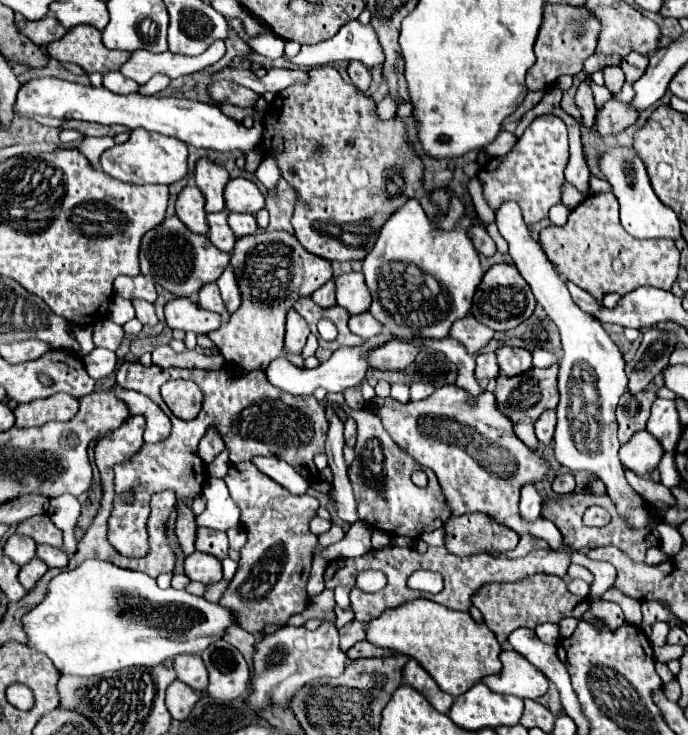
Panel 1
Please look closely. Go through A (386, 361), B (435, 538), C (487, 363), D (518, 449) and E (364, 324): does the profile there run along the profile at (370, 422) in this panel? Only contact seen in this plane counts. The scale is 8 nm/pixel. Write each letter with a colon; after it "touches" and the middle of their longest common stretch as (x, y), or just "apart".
A: apart
B: touches (430, 531)
C: apart
D: touches (412, 456)
E: apart

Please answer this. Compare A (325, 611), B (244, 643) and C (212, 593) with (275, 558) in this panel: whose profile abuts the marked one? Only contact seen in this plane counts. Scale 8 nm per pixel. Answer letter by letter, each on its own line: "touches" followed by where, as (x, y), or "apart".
A: touches (298, 612)
B: touches (247, 631)
C: touches (224, 591)

